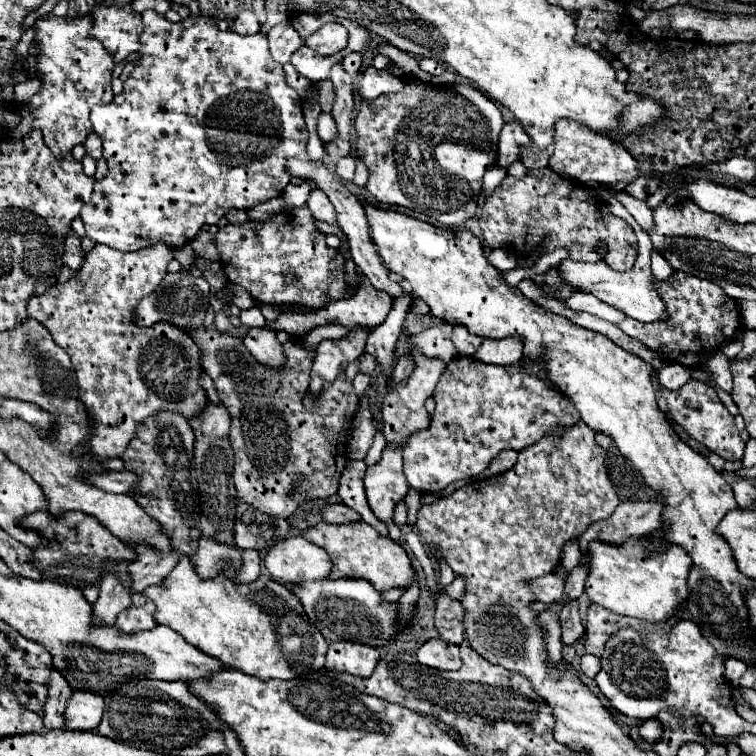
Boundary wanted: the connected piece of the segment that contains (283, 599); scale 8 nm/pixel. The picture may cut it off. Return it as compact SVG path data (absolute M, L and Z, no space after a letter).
M180 556L178 564L160 584L132 592L134 606L144 606L148 600L156 604L154 618L158 624L176 630L186 642L218 658L222 664L260 680L290 680L324 668L326 640L306 616L300 600L284 584L264 574L250 584L236 584L224 574L204 580L192 560Z

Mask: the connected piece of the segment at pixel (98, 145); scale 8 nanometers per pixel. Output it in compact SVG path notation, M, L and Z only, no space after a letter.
M92 132L90 138L86 138L84 148L86 148L88 156L92 156L94 160L100 160L102 158L102 142L100 142L100 138L98 138L96 132Z

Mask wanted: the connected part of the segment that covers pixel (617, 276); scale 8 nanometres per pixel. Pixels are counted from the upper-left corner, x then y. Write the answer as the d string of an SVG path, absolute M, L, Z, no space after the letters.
M613 188L608 190L598 189L599 195L604 196L607 203L614 206L608 206L609 210L617 217L624 219L636 232L638 240L642 242L640 244L640 258L638 262L626 270L626 272L616 272L612 270L606 262L596 262L596 264L590 264L590 262L572 262L572 260L562 260L560 262L560 276L566 278L566 282L570 282L570 286L574 288L580 288L582 292L592 292L596 298L600 298L602 302L622 310L624 314L628 314L630 318L638 320L638 322L654 322L654 320L666 320L668 312L666 312L666 304L662 302L662 298L658 298L658 290L654 286L654 274L650 270L650 262L648 262L648 256L652 252L652 242L650 242L650 236L646 236L646 232L640 228L640 225L636 222L633 216L626 210L624 206L617 200L618 191Z

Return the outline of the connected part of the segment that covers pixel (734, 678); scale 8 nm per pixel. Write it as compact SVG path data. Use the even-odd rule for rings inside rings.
M726 658L724 660L724 668L726 668L726 678L730 680L730 684L738 684L740 676L746 670L746 664L740 662L740 660L736 660L736 658Z

